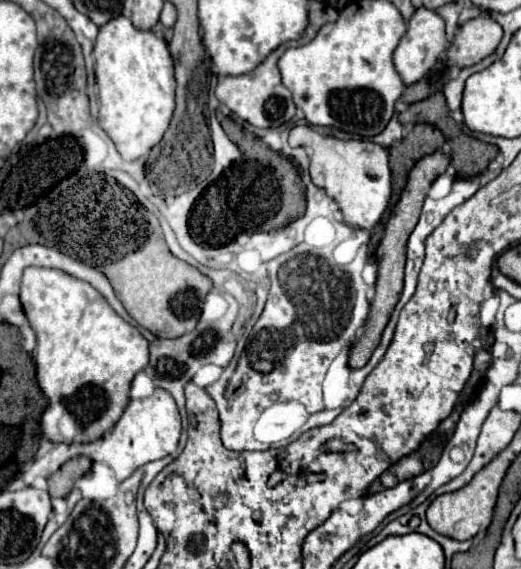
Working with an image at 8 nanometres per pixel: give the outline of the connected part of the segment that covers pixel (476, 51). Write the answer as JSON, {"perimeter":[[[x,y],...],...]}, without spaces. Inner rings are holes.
{"perimeter":[[[477,16],[473,20],[467,20],[459,28],[447,50],[447,64],[465,68],[481,62],[485,56],[495,52],[501,36],[501,26],[489,16]]]}

